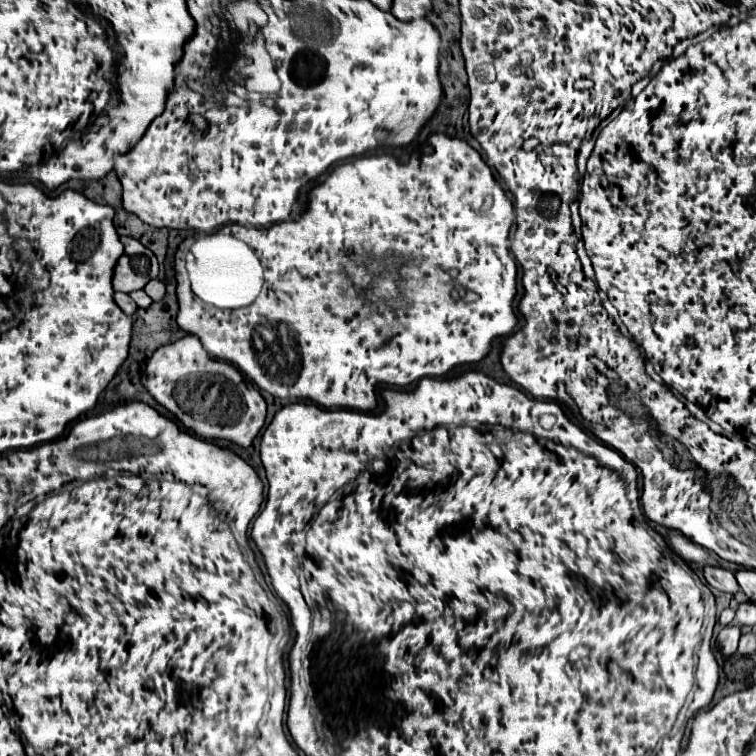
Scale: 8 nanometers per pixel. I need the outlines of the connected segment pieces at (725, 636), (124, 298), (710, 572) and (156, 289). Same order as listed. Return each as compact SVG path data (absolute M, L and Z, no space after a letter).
M727 625L727 627L723 627L719 631L719 635L717 635L717 647L721 649L723 655L733 655L737 651L739 635L741 635L741 629L737 625Z
M115 293L115 303L121 307L125 315L133 315L139 309L137 303L133 303L133 299L127 293Z
M705 567L705 579L713 589L719 589L719 591L725 591L725 593L737 593L739 591L735 575L727 569Z
M151 279L147 285L145 285L145 293L153 299L153 301L161 301L165 297L165 283L159 281L159 279Z

